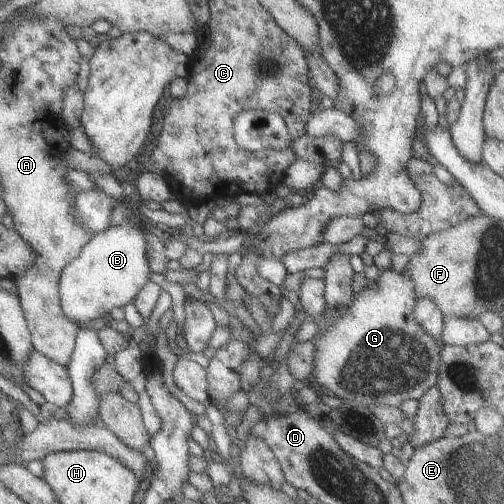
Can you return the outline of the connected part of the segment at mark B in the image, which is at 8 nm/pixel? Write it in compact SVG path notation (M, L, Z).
M125 220L123 224L108 226L103 232L93 235L91 240L81 247L58 276L58 297L61 312L83 329L83 324L103 316L118 306L132 302L137 290L147 282L150 270L145 258L145 238L142 227Z

